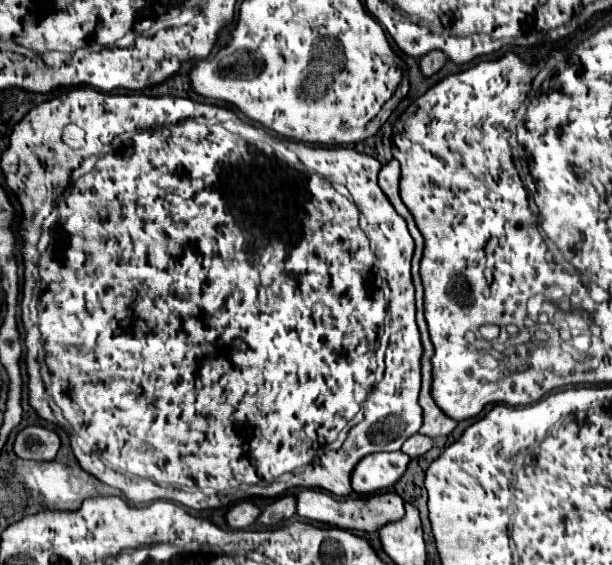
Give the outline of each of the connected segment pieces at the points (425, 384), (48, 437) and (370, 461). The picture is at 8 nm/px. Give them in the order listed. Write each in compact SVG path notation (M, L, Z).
M430 339L422 341L422 347L424 347L424 359L420 359L420 365L422 365L422 389L420 389L420 407L424 411L424 423L420 427L420 433L422 435L428 435L432 439L436 437L442 437L442 435L450 435L456 427L456 421L446 417L440 407L436 407L432 395L430 395L430 387L432 387L432 365L430 365L430 359L432 355L428 355L428 347L432 347Z
M24 427L14 439L12 451L20 459L52 461L60 449L60 437L44 427Z
M376 453L364 457L352 471L352 491L358 495L372 495L392 487L406 471L410 457L398 453Z

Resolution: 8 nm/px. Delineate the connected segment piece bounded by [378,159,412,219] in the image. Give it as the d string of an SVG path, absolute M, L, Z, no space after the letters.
M392 159L392 161L388 161L388 163L382 167L382 171L380 171L380 175L378 175L378 185L380 185L380 189L386 193L386 197L390 199L390 203L394 205L396 213L400 213L404 219L412 219L410 211L406 209L406 205L404 205L402 199L400 199L398 179L400 179L400 163L398 163L396 159Z

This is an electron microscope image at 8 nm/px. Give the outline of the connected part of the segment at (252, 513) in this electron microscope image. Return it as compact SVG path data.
M244 499L244 501L238 501L234 505L230 505L230 509L226 511L224 519L226 519L226 525L228 529L248 529L250 525L254 525L254 521L260 517L260 507L256 503L252 503L250 499Z

